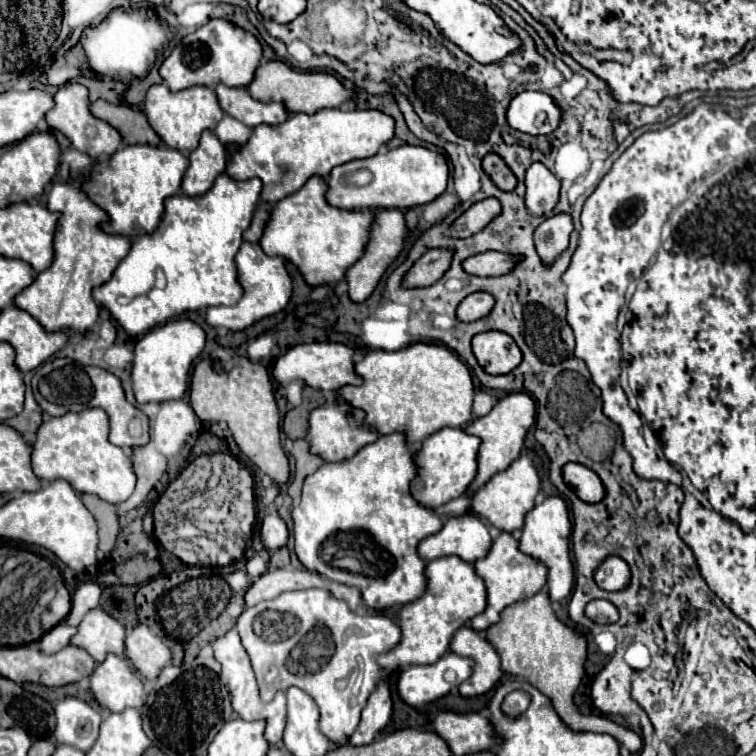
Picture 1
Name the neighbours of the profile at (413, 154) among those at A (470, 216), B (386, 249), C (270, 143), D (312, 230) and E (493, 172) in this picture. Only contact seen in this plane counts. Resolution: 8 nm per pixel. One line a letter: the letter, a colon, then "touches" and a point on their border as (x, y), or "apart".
A: apart
B: touches (391, 208)
C: touches (350, 161)
D: touches (340, 207)
E: apart

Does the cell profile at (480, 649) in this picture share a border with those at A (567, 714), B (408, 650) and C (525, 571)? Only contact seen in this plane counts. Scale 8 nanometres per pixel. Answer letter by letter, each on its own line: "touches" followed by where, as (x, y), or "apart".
A: touches (494, 651)
B: touches (454, 633)
C: touches (475, 629)

